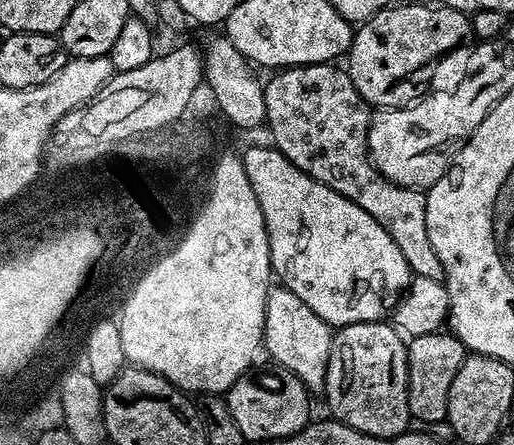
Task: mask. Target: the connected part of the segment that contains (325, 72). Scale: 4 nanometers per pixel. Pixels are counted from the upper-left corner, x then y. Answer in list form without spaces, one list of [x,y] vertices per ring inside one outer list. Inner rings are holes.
[[[334,63],[329,64],[305,64],[297,68],[285,68],[274,73],[275,76],[263,85],[265,94],[265,121],[266,131],[271,131],[274,147],[278,148],[289,162],[293,162],[306,176],[312,176],[318,184],[329,186],[329,190],[337,190],[349,202],[361,206],[365,214],[374,218],[397,242],[397,250],[405,254],[405,262],[409,262],[412,273],[421,278],[433,278],[442,281],[444,279],[441,258],[437,258],[437,250],[433,250],[433,242],[429,242],[429,230],[425,230],[425,206],[427,197],[420,189],[406,188],[400,184],[394,184],[386,180],[375,165],[371,162],[371,156],[367,153],[367,135],[373,115],[372,105],[366,104],[353,86],[351,76],[342,67]]]

